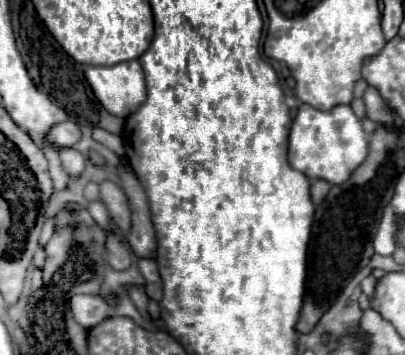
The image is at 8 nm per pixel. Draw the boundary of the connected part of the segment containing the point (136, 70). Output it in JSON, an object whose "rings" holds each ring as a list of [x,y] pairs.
{"rings":[[[139,61],[111,67],[91,65],[87,67],[85,77],[101,105],[117,117],[129,117],[147,97],[145,75]]]}

